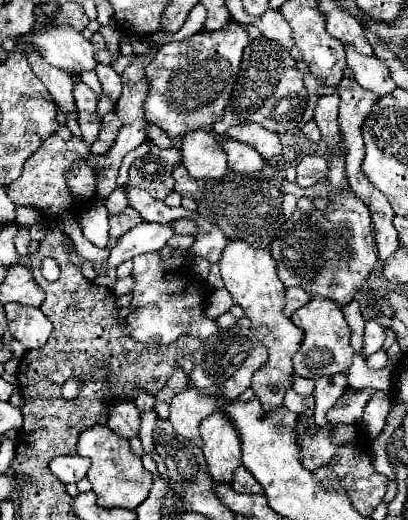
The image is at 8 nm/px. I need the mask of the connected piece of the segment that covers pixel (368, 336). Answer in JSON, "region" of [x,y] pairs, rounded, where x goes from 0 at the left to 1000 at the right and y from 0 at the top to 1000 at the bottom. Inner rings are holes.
{"region":[[[904,613],[895,621],[895,652],[890,652],[890,687],[914,683],[919,675],[929,675],[939,667],[944,656],[944,629],[924,621],[924,613]]]}

